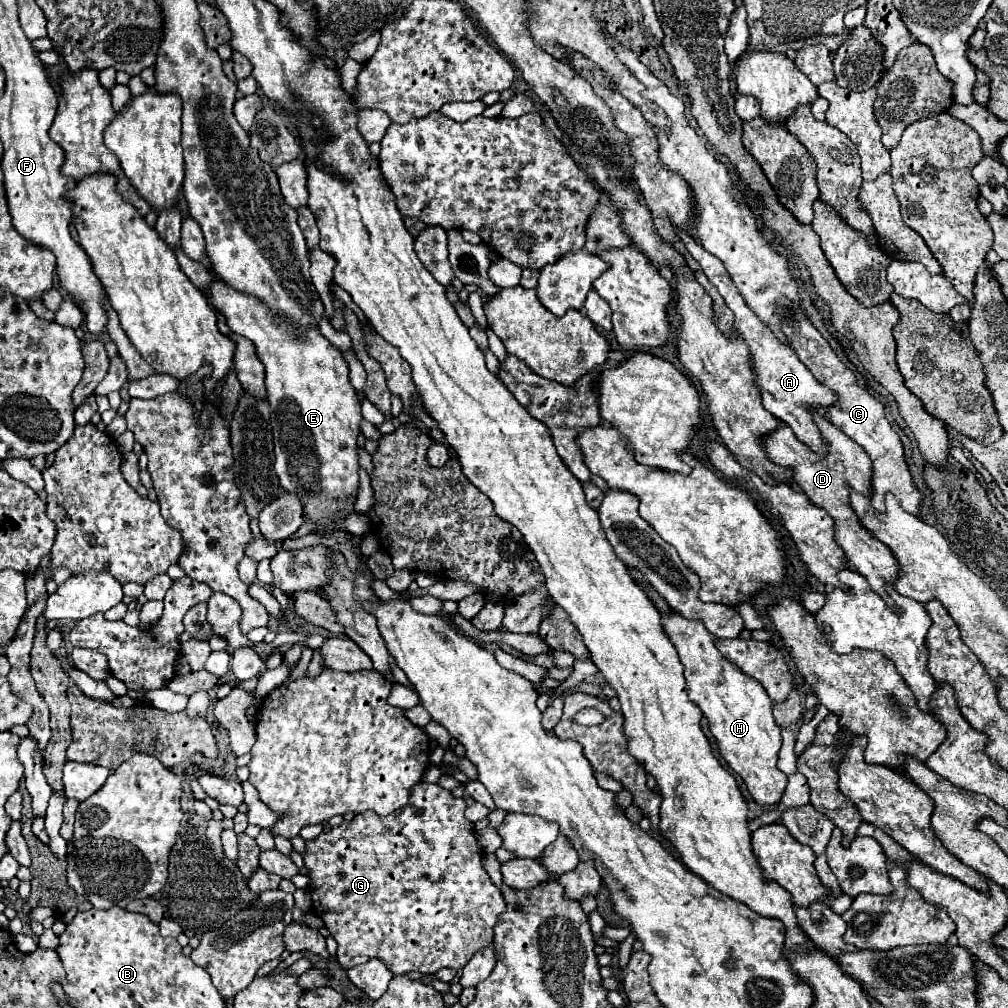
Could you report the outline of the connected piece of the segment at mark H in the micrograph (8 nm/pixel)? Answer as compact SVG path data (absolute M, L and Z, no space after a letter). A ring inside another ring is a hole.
M672 611L662 617L662 625L678 649L688 695L708 719L708 727L718 743L720 755L728 767L744 779L750 797L758 805L780 803L786 789L786 775L776 767L778 751L782 747L782 729L772 717L772 701L768 693L756 679L740 673L732 663L720 657L720 651L714 645L716 637L712 637L700 621L688 621Z

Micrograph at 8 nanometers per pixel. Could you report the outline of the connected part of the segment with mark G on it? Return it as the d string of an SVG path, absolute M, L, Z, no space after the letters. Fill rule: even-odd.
M416 783L414 789L410 791L408 805L396 809L394 813L390 813L386 817L380 817L374 811L358 813L358 815L354 815L354 819L342 821L338 827L332 827L328 833L320 833L314 841L306 841L304 865L306 865L308 877L310 877L308 891L310 891L310 897L312 897L312 911L322 919L328 933L336 939L336 943L338 943L336 959L344 969L356 967L356 965L366 963L370 959L380 959L382 963L386 963L386 967L394 975L404 975L404 973L410 973L410 971L420 971L424 975L434 975L442 967L462 969L472 959L472 953L476 953L476 949L482 949L484 945L492 943L494 925L498 921L498 915L506 909L506 905L504 905L504 897L502 897L500 889L490 881L488 873L482 867L482 855L484 853L478 845L474 825L464 817L464 809L466 809L466 801L456 799L450 791L442 789L440 785L436 785L436 783Z

